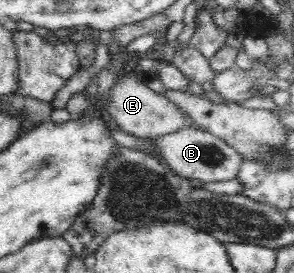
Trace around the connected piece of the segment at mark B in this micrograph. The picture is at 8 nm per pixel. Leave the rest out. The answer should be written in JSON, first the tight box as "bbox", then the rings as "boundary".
{"bbox":[157,125,243,184],"boundary":[[[186,125],[176,133],[157,138],[157,146],[162,162],[167,163],[166,166],[172,170],[172,173],[188,180],[196,178],[205,184],[236,179],[243,162],[243,157],[225,140],[198,126]]]}

